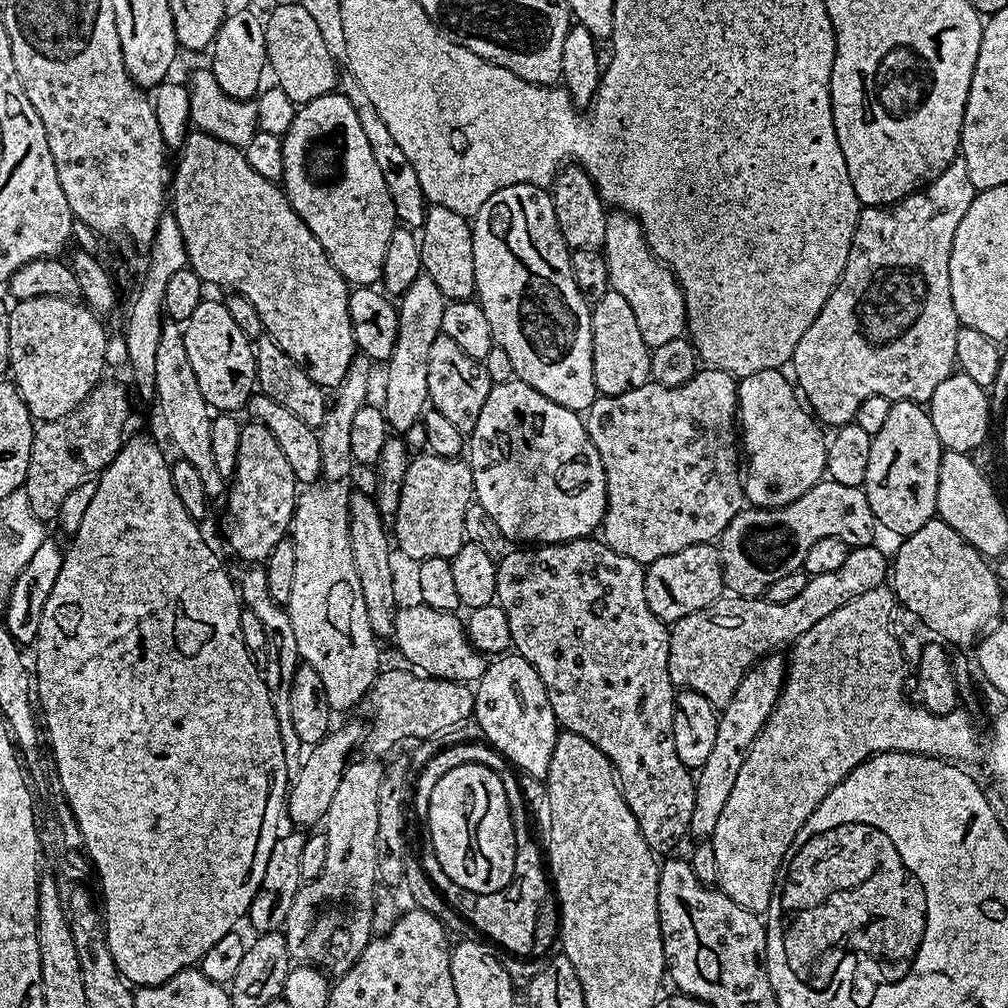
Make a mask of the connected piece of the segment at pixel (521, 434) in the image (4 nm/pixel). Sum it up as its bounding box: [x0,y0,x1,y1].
[466,378,608,546]

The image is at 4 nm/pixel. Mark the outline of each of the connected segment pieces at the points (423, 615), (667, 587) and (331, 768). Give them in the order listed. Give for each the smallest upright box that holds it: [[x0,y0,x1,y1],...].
[[394,602,490,681],[644,543,725,622],[286,724,362,825]]

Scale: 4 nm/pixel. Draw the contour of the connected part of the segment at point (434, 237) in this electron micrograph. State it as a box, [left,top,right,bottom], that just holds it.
[419,203,476,301]

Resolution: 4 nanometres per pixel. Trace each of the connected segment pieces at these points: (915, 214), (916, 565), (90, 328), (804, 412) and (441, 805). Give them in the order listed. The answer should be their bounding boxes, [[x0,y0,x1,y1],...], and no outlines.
[[790,158,977,429],[890,518,1004,648],[8,296,110,422],[736,368,828,508],[426,764,516,896]]

